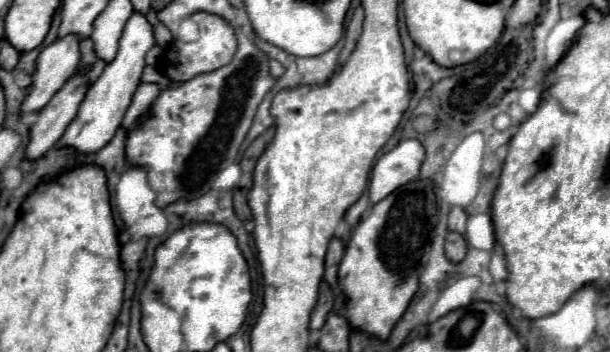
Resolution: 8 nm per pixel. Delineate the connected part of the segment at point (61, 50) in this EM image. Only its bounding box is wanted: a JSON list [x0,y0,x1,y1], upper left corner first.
[22,34,80,114]

